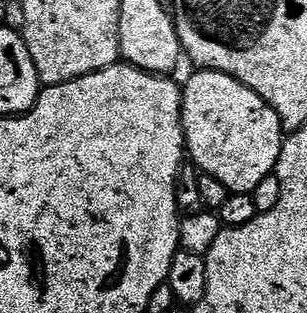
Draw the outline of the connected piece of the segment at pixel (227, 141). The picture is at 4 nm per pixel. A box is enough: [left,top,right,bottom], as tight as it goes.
[181,69,283,193]

